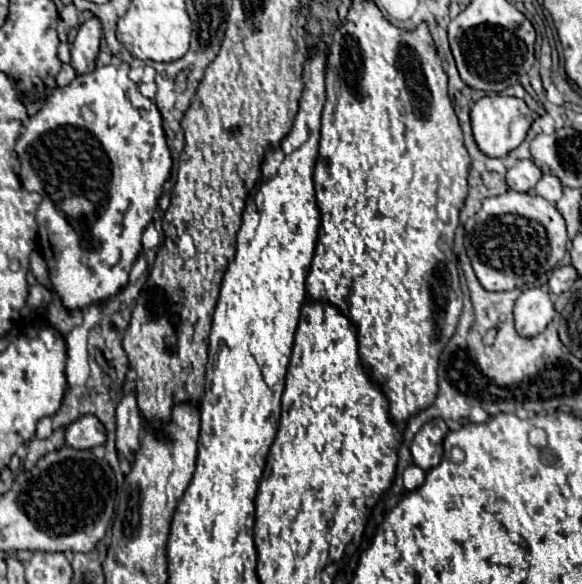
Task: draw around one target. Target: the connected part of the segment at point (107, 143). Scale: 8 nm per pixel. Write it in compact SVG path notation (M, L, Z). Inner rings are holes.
M108 64L108 66L96 66L94 72L90 74L82 74L82 76L76 76L72 80L70 86L66 88L56 88L52 92L52 96L48 96L48 102L44 104L42 110L38 110L38 114L34 114L30 118L30 122L26 124L24 128L24 134L20 136L20 140L16 142L16 154L20 156L20 166L22 166L22 172L20 172L20 180L22 180L22 186L28 190L28 192L38 192L42 194L42 204L36 212L36 222L38 222L38 236L40 236L40 248L44 252L44 258L48 262L48 270L50 270L50 278L52 278L52 286L54 290L58 292L62 304L68 308L68 310L74 310L74 308L84 308L88 304L94 304L94 302L100 302L100 300L106 300L114 294L118 294L126 284L128 284L128 270L130 270L130 264L134 262L134 258L138 256L140 248L142 248L142 232L144 228L148 226L148 222L152 220L154 216L154 210L156 210L156 204L158 204L158 198L162 194L162 184L166 182L168 174L170 174L170 168L172 168L172 154L170 154L170 148L166 144L166 134L164 134L164 128L162 128L162 116L156 108L156 104L142 96L140 90L138 90L138 84L132 82L128 78L128 72L130 72L130 66L128 64ZM64 198L86 198L90 200L98 210L104 210L104 212L60 212L60 202Z

